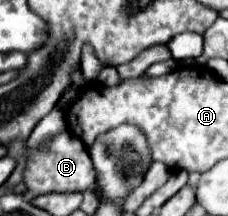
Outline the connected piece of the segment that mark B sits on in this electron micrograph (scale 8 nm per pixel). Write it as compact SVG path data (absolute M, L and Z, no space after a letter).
M61 132L49 142L49 148L43 150L29 150L29 164L25 170L25 182L29 192L33 194L47 194L47 192L85 192L95 188L95 172L89 160L85 144L77 140L73 132Z

